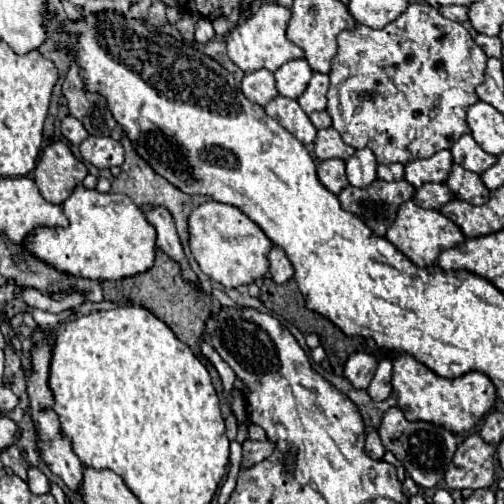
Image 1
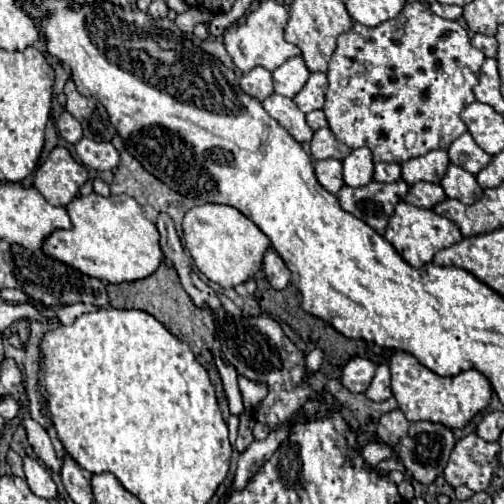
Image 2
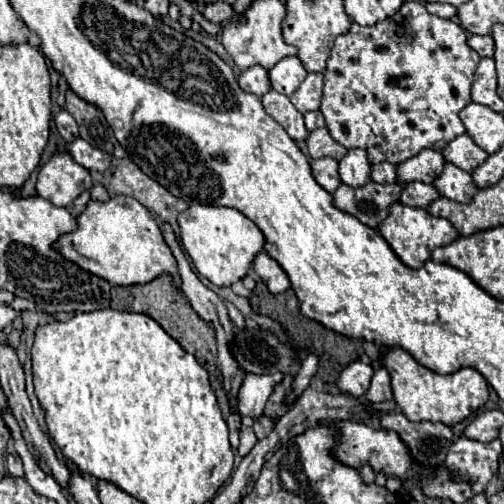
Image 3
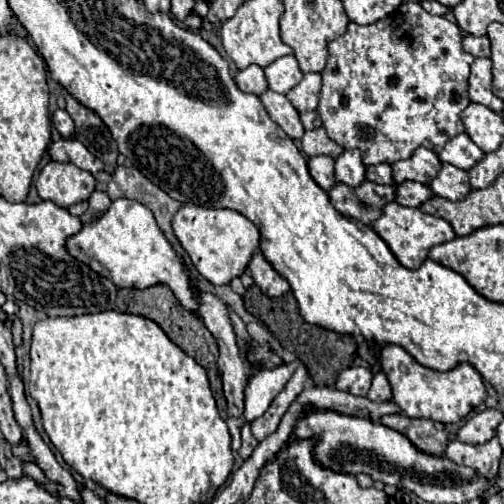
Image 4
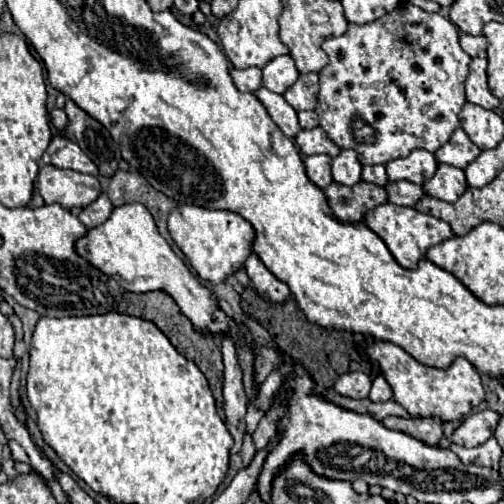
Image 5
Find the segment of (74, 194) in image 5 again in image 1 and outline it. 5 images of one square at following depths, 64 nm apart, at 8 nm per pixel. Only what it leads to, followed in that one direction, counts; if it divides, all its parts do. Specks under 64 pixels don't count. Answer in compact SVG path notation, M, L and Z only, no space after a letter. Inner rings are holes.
M52 142L44 148L36 164L34 182L44 200L60 206L72 194L72 188L82 184L86 174L84 162L80 162L64 142Z

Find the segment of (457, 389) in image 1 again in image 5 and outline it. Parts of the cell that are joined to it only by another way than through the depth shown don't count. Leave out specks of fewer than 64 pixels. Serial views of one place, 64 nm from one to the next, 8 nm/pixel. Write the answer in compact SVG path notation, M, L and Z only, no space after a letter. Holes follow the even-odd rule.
M382 340L368 344L366 356L380 364L382 376L392 386L394 400L402 404L412 416L438 416L442 420L458 420L484 400L484 386L478 370L466 358L456 358L444 370L432 368L414 360L400 346Z

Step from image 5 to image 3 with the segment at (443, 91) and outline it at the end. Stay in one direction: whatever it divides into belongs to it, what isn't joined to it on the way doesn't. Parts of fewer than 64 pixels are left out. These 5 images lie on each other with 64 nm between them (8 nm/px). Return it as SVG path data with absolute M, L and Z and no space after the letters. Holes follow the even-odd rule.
M408 2L404 10L374 26L360 26L352 22L352 28L334 40L324 72L320 112L324 114L330 136L348 150L366 150L370 164L400 164L416 156L422 148L442 152L450 140L466 132L458 114L472 102L470 86L478 62L480 56L468 48L466 34L460 24L428 14L422 2Z

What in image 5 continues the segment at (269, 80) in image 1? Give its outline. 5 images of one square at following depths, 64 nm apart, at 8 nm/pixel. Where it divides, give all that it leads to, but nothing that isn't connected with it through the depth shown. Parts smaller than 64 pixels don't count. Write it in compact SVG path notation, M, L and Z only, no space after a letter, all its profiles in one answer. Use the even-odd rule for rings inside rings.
M256 66L244 68L244 70L234 68L230 72L230 76L232 76L232 80L240 92L256 92L262 86L262 70Z

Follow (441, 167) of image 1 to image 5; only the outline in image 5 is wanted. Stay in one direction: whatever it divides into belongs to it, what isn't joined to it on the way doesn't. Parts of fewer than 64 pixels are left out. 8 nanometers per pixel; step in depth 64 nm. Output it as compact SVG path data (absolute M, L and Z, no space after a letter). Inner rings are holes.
M414 150L410 156L390 160L386 164L388 180L408 180L414 184L424 184L426 180L430 180L436 168L438 168L438 162L426 150Z

